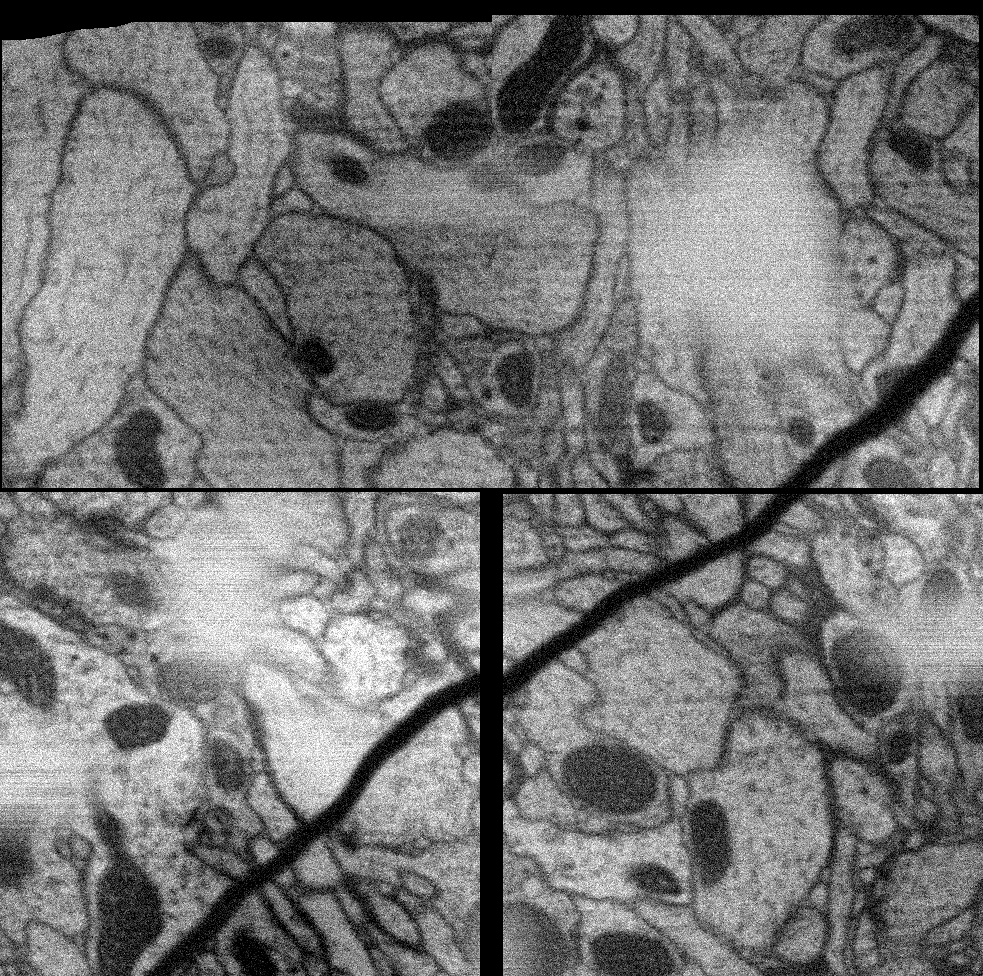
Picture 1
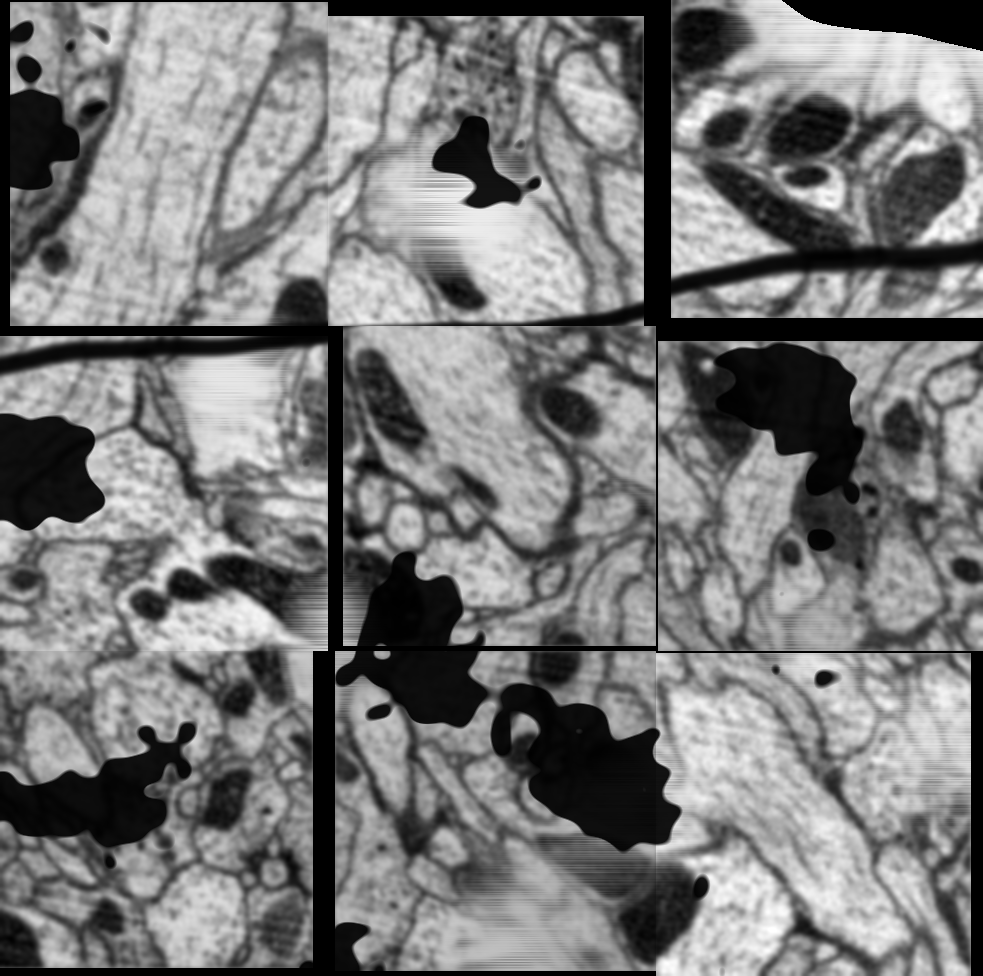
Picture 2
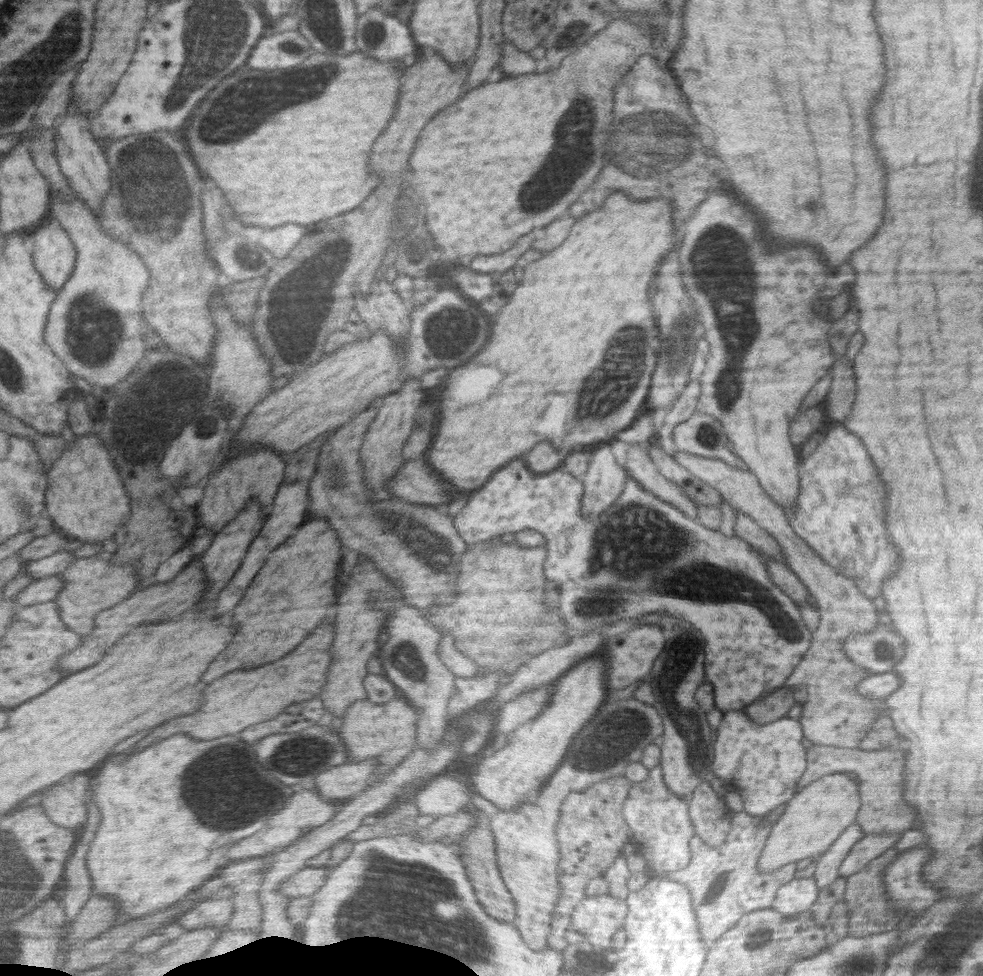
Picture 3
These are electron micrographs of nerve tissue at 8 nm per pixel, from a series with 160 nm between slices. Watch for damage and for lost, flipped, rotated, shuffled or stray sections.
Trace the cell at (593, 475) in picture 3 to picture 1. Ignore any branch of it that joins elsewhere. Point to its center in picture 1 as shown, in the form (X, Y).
(308, 615)

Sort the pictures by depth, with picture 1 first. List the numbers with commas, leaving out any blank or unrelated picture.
1, 2, 3

